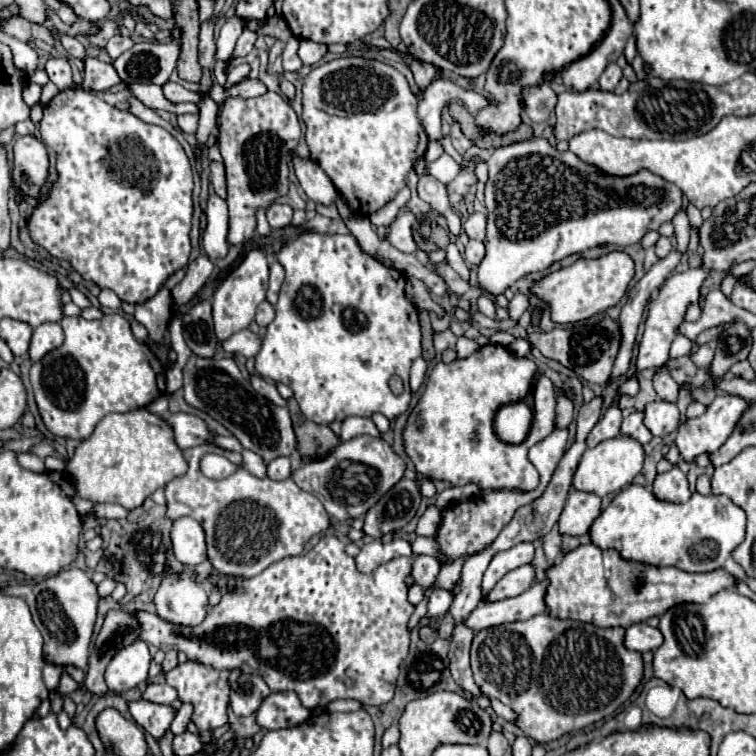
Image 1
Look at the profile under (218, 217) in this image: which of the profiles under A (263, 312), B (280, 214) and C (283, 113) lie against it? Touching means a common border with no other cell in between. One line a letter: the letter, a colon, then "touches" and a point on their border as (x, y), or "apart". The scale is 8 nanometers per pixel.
A: apart
B: apart
C: touches (228, 222)

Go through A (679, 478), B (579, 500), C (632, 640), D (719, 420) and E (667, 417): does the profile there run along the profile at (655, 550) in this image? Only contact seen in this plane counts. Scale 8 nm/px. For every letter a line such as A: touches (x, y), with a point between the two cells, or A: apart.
A: touches (669, 501)
B: touches (594, 521)
C: apart
D: apart
E: apart

